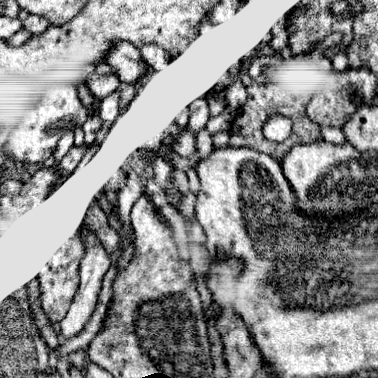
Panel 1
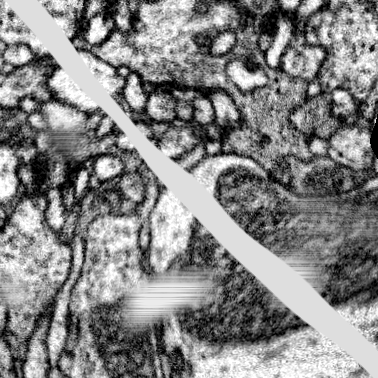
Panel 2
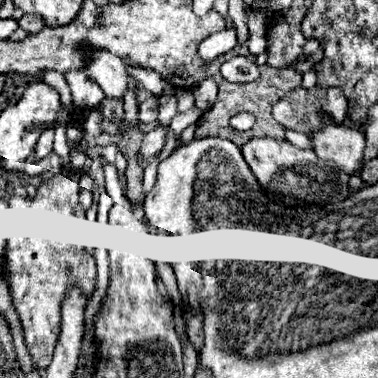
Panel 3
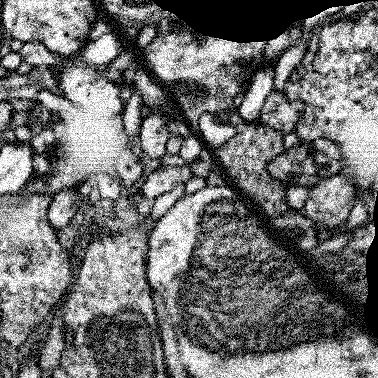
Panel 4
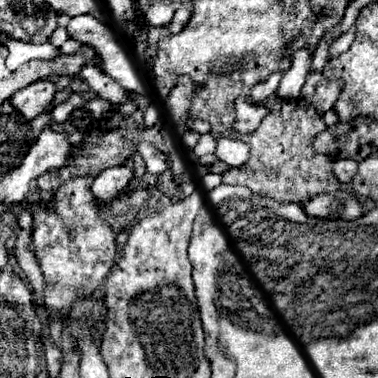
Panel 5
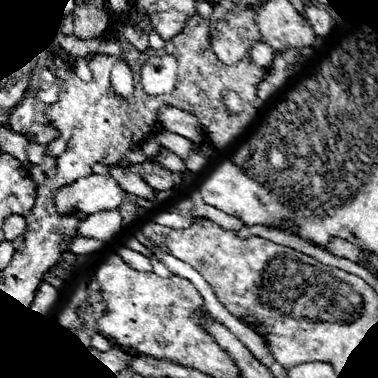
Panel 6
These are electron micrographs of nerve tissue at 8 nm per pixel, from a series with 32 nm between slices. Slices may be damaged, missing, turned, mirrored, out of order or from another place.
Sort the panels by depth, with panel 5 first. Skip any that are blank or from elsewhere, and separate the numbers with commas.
5, 4, 2, 6, 3, 1

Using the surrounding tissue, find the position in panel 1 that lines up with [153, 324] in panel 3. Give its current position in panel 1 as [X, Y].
[170, 280]

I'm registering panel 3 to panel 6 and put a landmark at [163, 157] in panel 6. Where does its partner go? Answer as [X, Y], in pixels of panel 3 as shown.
[168, 102]

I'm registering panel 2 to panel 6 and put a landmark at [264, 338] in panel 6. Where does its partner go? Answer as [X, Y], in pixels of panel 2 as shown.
[68, 338]

